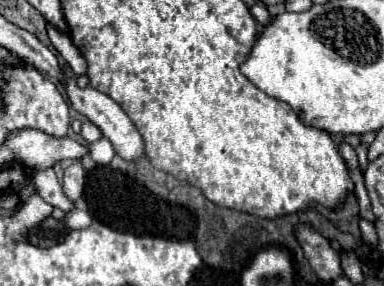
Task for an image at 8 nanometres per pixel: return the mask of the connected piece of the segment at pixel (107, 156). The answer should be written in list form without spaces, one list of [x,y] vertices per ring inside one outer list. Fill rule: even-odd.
[[[100,138],[98,142],[94,142],[94,144],[90,146],[90,154],[92,154],[92,158],[94,158],[96,164],[106,166],[106,164],[110,164],[110,160],[114,158],[116,152],[114,152],[112,144],[110,144],[106,138]]]

